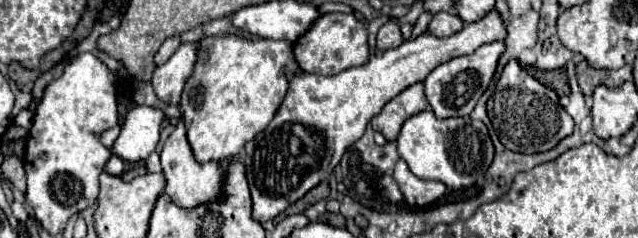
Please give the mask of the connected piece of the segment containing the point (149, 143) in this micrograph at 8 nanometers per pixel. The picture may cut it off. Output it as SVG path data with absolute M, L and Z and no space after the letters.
M134 105L128 111L120 137L114 143L114 155L130 163L144 161L158 145L160 125L164 119L166 113L158 107Z

